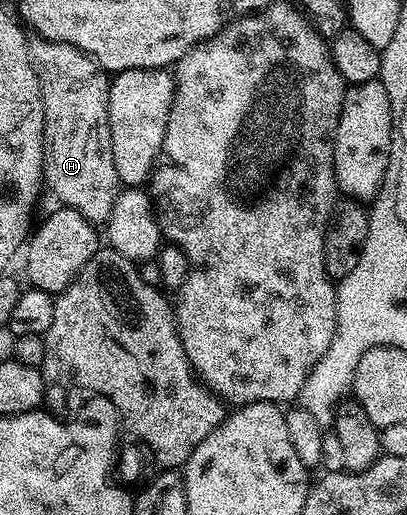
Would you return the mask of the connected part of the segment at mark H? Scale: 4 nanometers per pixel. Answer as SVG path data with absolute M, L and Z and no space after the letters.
M35 38L30 43L30 60L34 62L34 72L40 81L44 101L45 182L54 190L61 206L76 209L76 213L92 224L105 224L120 190L116 161L112 161L112 133L108 121L111 76L102 70L94 58L80 49L67 43L49 43L47 39Z

